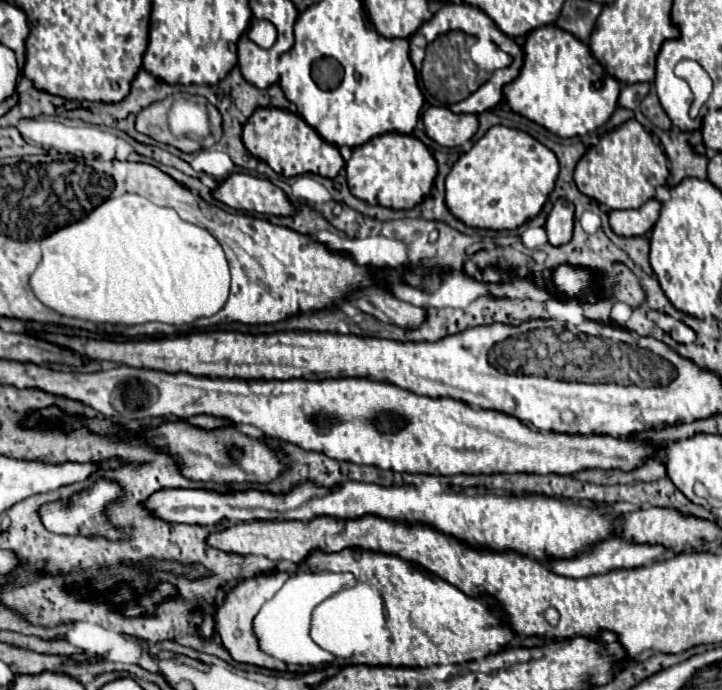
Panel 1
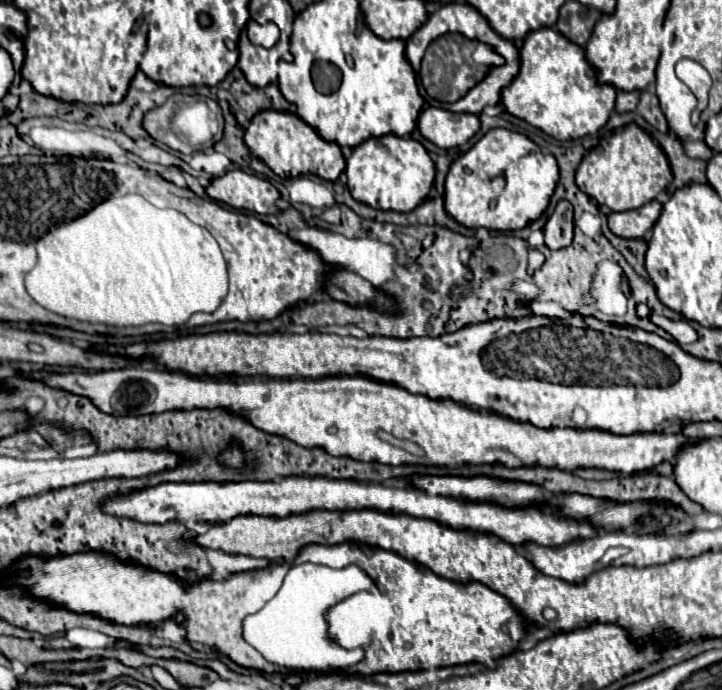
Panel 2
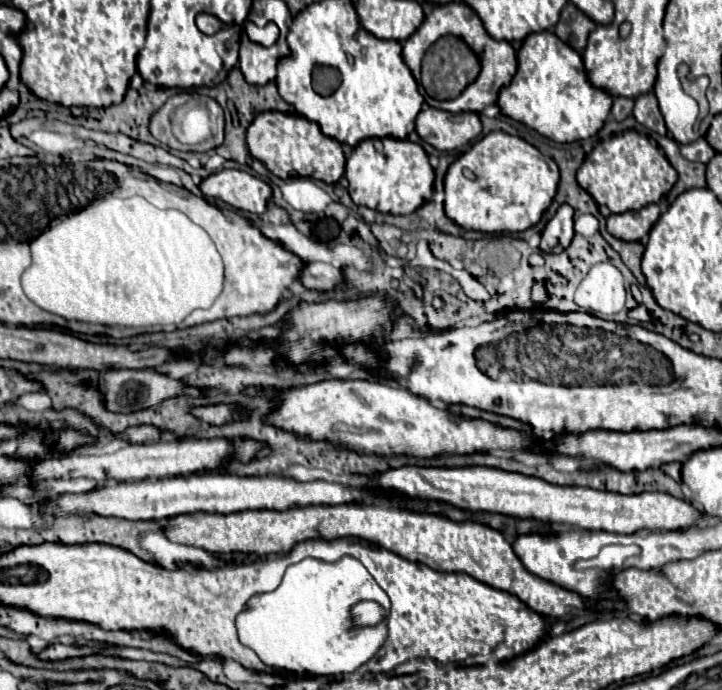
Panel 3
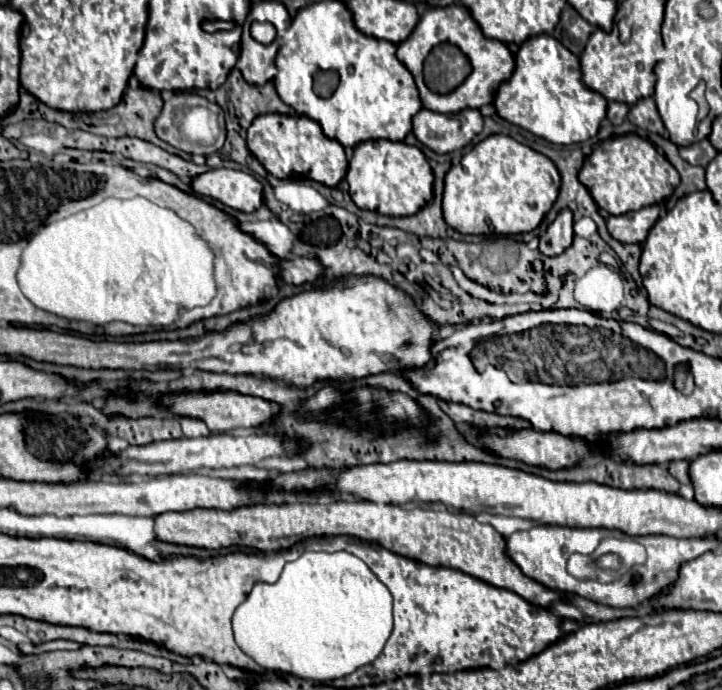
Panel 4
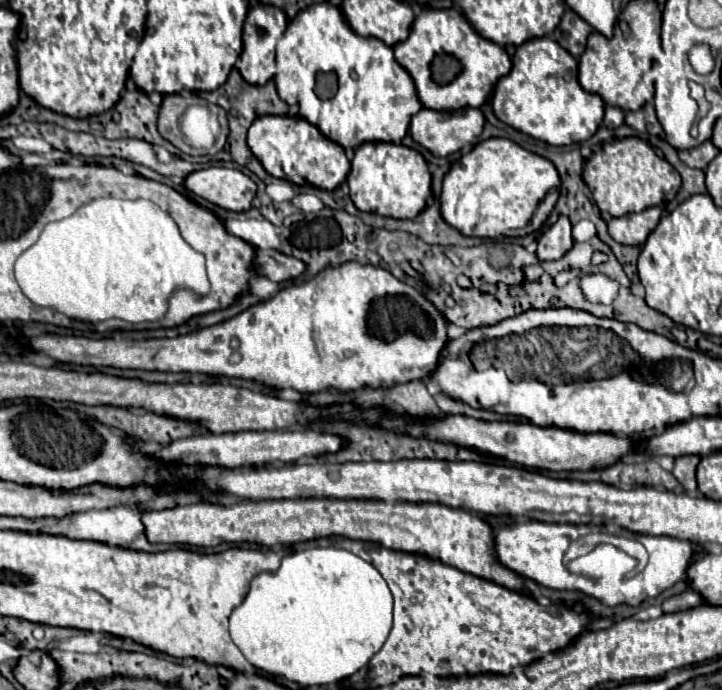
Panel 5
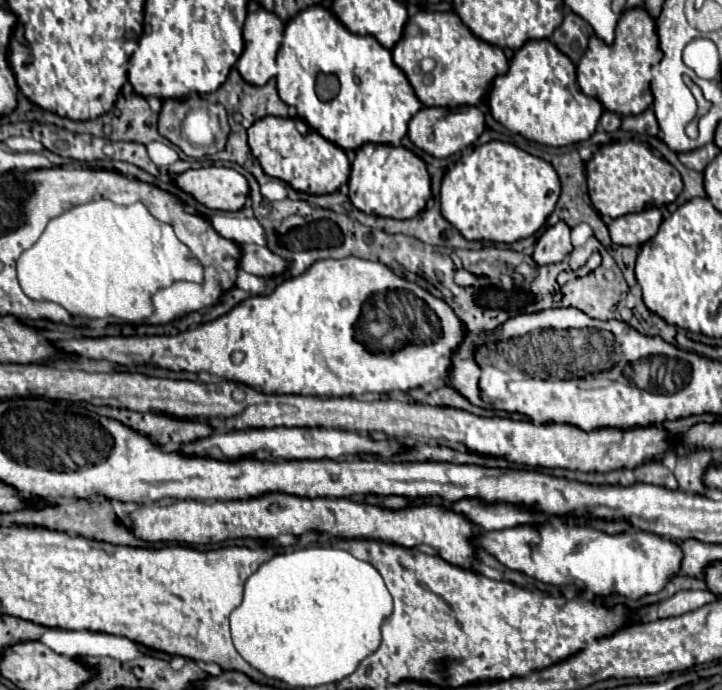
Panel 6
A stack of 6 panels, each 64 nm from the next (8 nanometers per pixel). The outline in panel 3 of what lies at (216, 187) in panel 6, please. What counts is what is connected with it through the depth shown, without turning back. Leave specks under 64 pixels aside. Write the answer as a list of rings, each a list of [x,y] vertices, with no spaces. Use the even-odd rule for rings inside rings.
[[[222,170],[212,174],[202,180],[200,190],[204,196],[218,198],[232,208],[254,214],[264,214],[272,198],[272,188],[244,170]]]

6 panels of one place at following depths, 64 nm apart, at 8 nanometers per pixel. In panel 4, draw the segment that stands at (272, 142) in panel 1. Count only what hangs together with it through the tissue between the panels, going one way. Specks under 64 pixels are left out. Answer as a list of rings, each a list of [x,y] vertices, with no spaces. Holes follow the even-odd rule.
[[[262,114],[254,118],[248,128],[248,150],[276,178],[306,178],[326,186],[336,186],[348,170],[342,144],[326,138],[322,128],[306,116]]]

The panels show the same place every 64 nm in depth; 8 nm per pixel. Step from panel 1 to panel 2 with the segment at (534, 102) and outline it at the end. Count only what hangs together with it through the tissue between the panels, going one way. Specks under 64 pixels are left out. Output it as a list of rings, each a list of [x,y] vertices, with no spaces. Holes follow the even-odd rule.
[[[540,28],[526,36],[520,50],[520,72],[510,86],[502,90],[502,104],[512,116],[544,130],[556,140],[576,140],[600,130],[614,110],[616,88],[598,78],[578,44],[570,44],[554,28]]]

